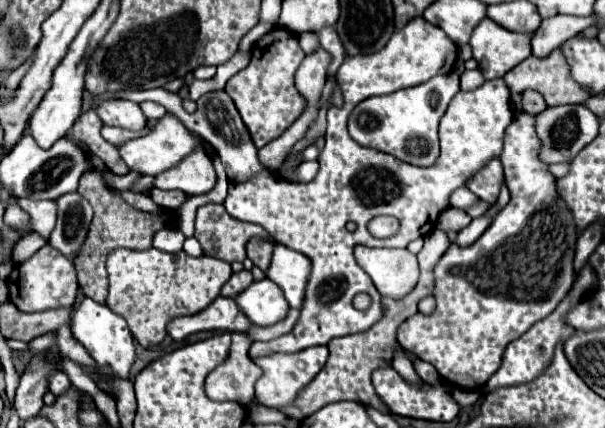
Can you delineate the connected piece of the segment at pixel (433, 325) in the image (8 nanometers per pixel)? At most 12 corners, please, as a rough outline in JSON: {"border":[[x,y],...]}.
{"border":[[505,130],[509,204],[435,272],[437,310],[397,340],[481,388],[505,344],[575,280],[579,230],[539,158]]}

